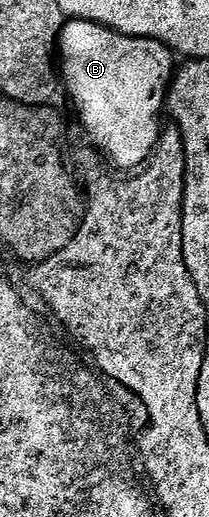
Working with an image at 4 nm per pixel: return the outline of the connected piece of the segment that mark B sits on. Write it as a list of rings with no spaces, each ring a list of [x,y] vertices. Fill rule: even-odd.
[[[74,19],[64,24],[57,49],[61,54],[61,76],[70,100],[76,106],[83,105],[77,113],[83,116],[81,125],[86,136],[116,170],[135,171],[146,165],[159,143],[159,116],[164,116],[167,95],[177,72],[176,54],[159,41],[130,37],[92,21]]]

